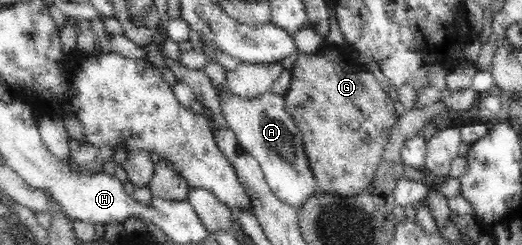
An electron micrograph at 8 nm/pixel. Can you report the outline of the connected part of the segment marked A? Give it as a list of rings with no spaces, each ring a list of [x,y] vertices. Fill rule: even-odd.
[[[223,86],[217,88],[216,95],[228,126],[233,129],[242,149],[259,161],[262,176],[277,200],[298,210],[311,195],[320,192],[319,181],[309,165],[299,126],[285,107],[285,95],[267,91],[259,97],[243,99]]]

